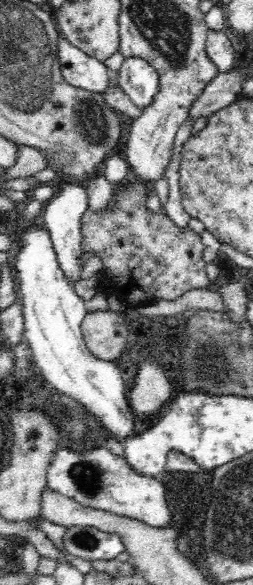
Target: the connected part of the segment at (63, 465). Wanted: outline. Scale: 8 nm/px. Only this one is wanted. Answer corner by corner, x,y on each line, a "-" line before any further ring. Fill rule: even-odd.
70,444
57,449
47,467
46,488
72,498
83,506
139,520
151,527
173,526
165,497
165,485
156,478
135,472
124,457
113,455
104,446
85,452
76,452

